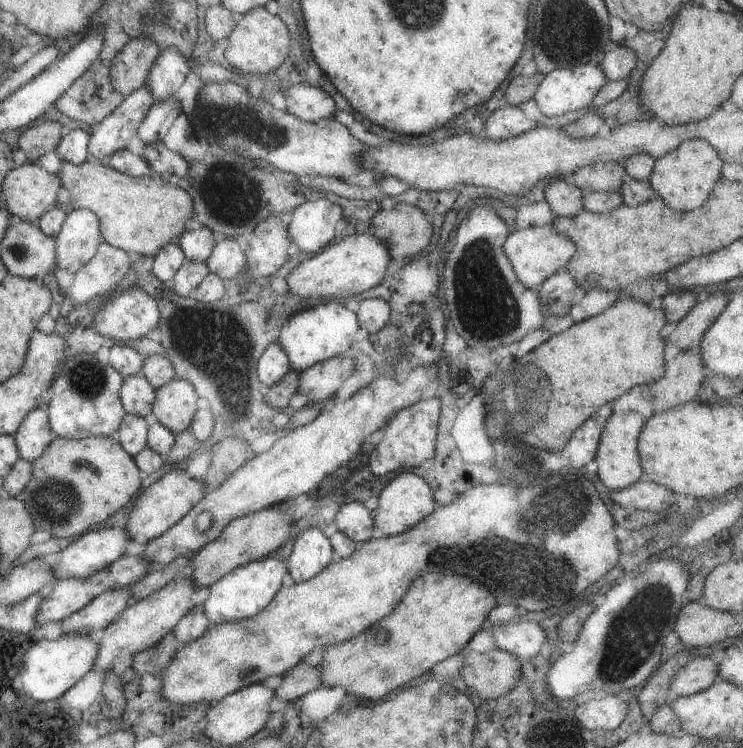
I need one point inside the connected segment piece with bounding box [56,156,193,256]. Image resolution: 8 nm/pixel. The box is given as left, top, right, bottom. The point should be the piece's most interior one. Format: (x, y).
(136, 214)

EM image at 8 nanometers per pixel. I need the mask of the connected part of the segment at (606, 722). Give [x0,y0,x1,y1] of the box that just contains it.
[575,694,627,730]

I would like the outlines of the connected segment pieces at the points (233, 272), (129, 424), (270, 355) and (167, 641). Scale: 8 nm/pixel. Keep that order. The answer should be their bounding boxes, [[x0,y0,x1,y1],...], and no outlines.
[[204,237,246,281],[110,413,147,457],[257,342,290,387],[131,632,182,677]]

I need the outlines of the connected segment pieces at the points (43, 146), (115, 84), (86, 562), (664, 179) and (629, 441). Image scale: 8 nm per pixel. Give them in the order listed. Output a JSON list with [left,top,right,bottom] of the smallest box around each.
[[17,121,65,163],[108,37,159,97],[48,528,131,581],[618,139,721,212],[594,411,644,490]]

